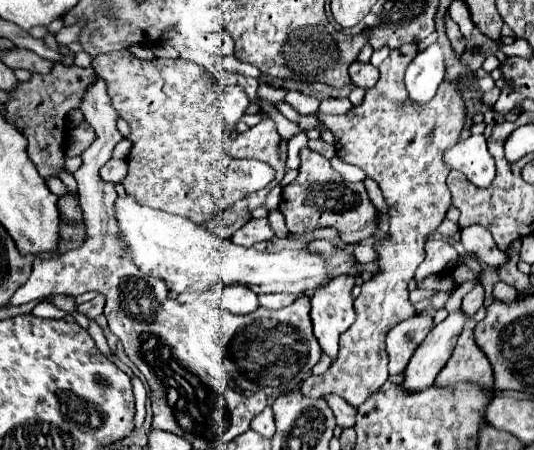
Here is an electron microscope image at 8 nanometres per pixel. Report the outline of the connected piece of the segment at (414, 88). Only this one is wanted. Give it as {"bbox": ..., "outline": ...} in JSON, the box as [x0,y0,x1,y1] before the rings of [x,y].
{"bbox":[406,43,446,103],"outline":[[[432,43],[406,69],[406,89],[414,103],[428,103],[444,81],[446,61],[438,43]]]}

